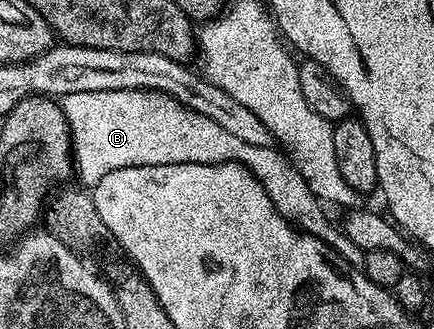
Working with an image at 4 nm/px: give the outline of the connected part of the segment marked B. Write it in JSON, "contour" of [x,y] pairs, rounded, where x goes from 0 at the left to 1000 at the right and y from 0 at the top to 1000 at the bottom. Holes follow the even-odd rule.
{"contour":[[[366,277],[157,283],[141,292],[138,322],[161,383],[166,508],[198,574],[214,574],[230,538],[258,526],[258,514],[417,495],[488,502],[523,480],[512,435],[548,435],[548,419],[507,392],[498,368],[479,368],[479,356]],[[465,398],[486,398],[486,426]]]}

